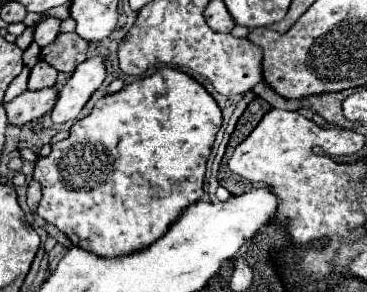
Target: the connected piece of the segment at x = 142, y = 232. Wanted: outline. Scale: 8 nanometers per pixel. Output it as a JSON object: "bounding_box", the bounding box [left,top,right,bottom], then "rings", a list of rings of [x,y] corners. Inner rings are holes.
{"bounding_box":[34,68,220,258],"rings":[[[160,68],[152,76],[100,98],[92,114],[78,120],[70,136],[56,142],[52,152],[36,162],[34,180],[42,186],[36,214],[62,230],[74,246],[104,258],[122,258],[144,250],[160,240],[190,204],[202,198],[204,164],[220,126],[218,104],[196,80],[180,70]]]}

